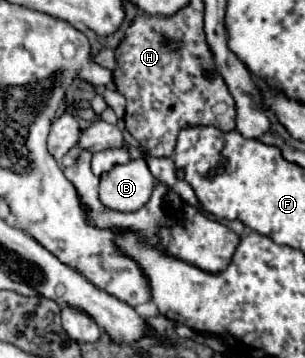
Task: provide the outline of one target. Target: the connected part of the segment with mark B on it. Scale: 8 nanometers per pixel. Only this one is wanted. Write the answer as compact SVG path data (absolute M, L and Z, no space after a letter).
M137 157L101 175L99 199L107 209L133 213L149 201L155 185L157 181L149 173L145 159Z

